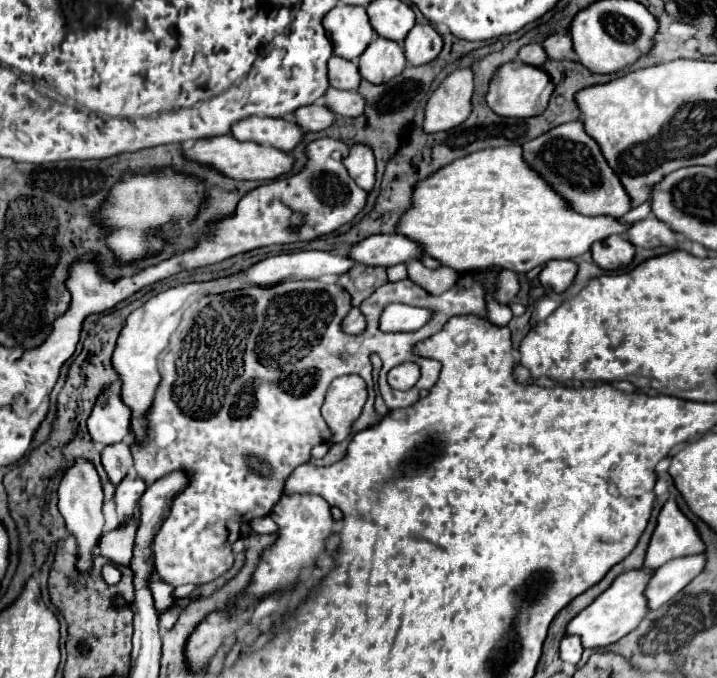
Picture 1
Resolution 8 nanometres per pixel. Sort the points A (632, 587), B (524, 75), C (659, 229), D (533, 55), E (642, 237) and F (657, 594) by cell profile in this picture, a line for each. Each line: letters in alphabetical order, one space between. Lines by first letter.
A
B
C E
D
F

